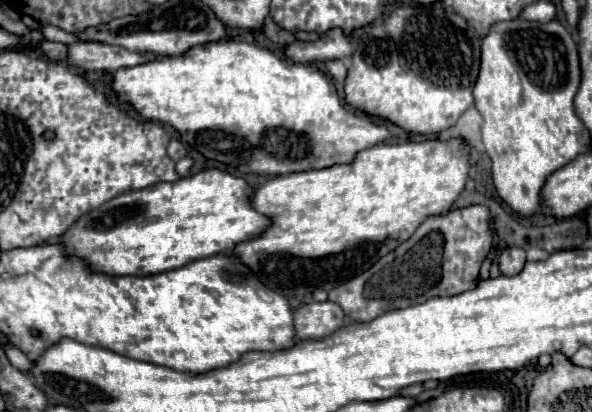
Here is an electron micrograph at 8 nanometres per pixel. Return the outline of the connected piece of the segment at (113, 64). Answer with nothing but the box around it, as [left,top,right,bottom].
[67,42,155,74]

